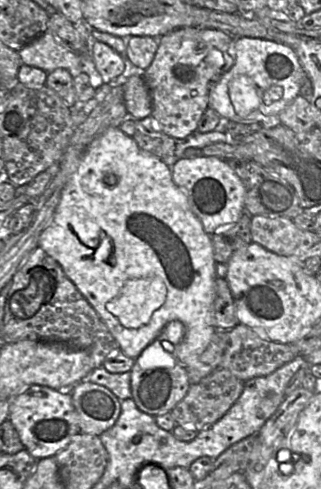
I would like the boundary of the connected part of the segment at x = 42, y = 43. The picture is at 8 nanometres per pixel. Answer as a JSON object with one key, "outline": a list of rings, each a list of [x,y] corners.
{"outline":[[[44,32],[25,45],[22,49],[18,51],[18,54],[22,60],[22,65],[28,65],[36,68],[40,68],[47,73],[50,73],[56,69],[65,69],[67,70],[71,76],[74,78],[78,74],[84,73],[84,65],[83,65],[83,57],[91,57],[91,56],[82,56],[77,52],[74,52],[68,46],[60,42],[56,39],[56,37],[50,32]]]}

